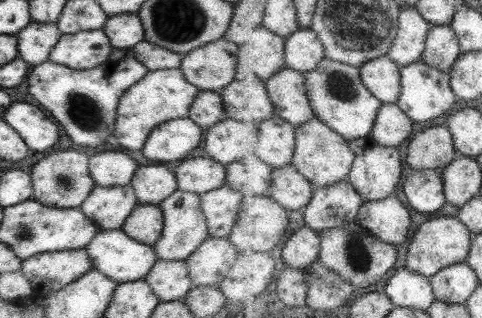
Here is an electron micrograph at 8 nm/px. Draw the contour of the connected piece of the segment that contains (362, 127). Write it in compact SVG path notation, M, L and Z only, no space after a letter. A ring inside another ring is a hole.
M325 57L317 69L305 74L306 88L315 116L338 131L349 143L372 133L383 101L375 97L363 83L360 67Z

